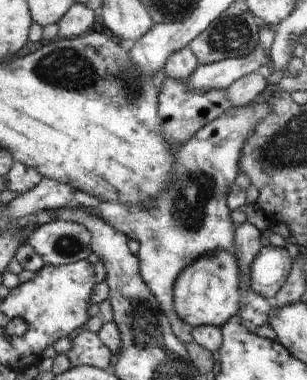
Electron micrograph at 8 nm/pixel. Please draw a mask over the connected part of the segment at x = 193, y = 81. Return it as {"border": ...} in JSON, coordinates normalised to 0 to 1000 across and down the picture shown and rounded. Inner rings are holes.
{"border":[[[847,68],[837,84],[844,103],[827,126],[801,147],[736,153],[691,168],[645,171],[609,200],[606,221],[625,242],[678,242],[678,237],[733,237],[775,205],[821,192],[824,184],[860,171],[879,179],[879,118],[893,89],[873,68]]]}

